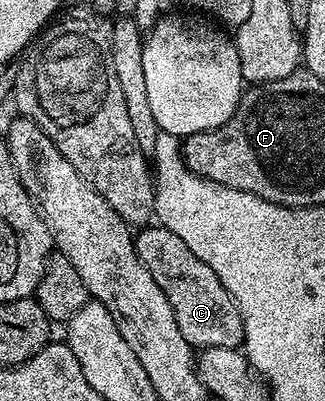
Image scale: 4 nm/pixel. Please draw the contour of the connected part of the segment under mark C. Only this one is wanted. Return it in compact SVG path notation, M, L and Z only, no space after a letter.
M148 224L134 235L135 251L149 268L153 280L157 280L157 288L165 292L165 300L169 300L169 308L173 308L173 316L177 320L177 328L181 336L192 348L208 350L209 348L236 348L243 344L243 321L239 315L237 304L231 293L221 284L217 272L205 264L193 252L189 252L185 240L162 224Z

